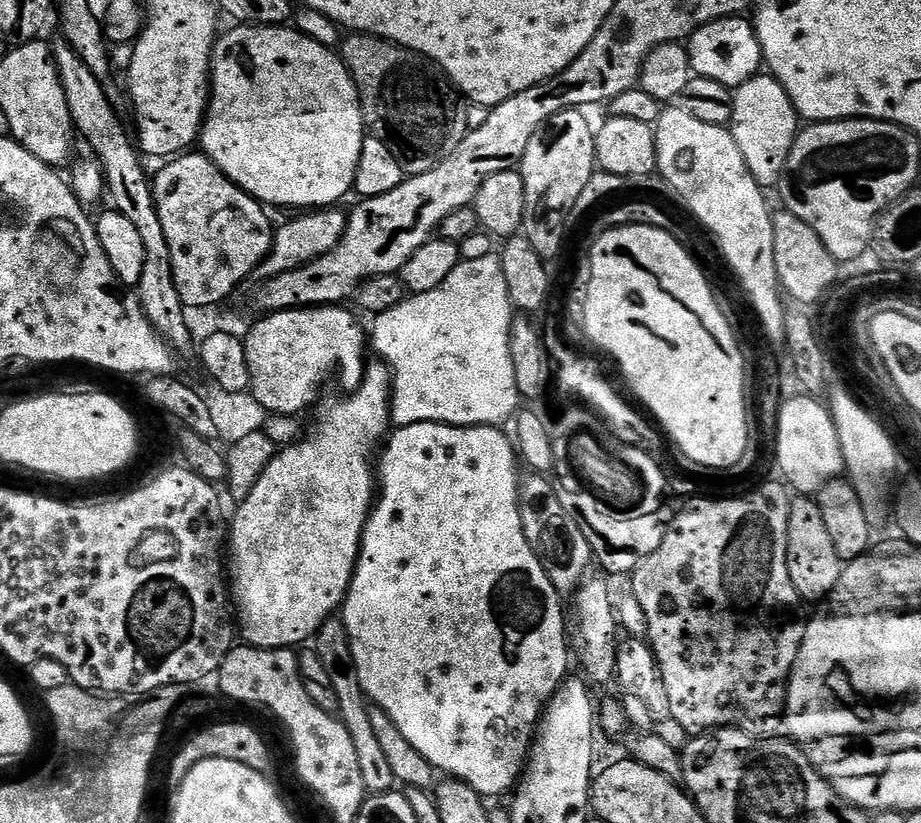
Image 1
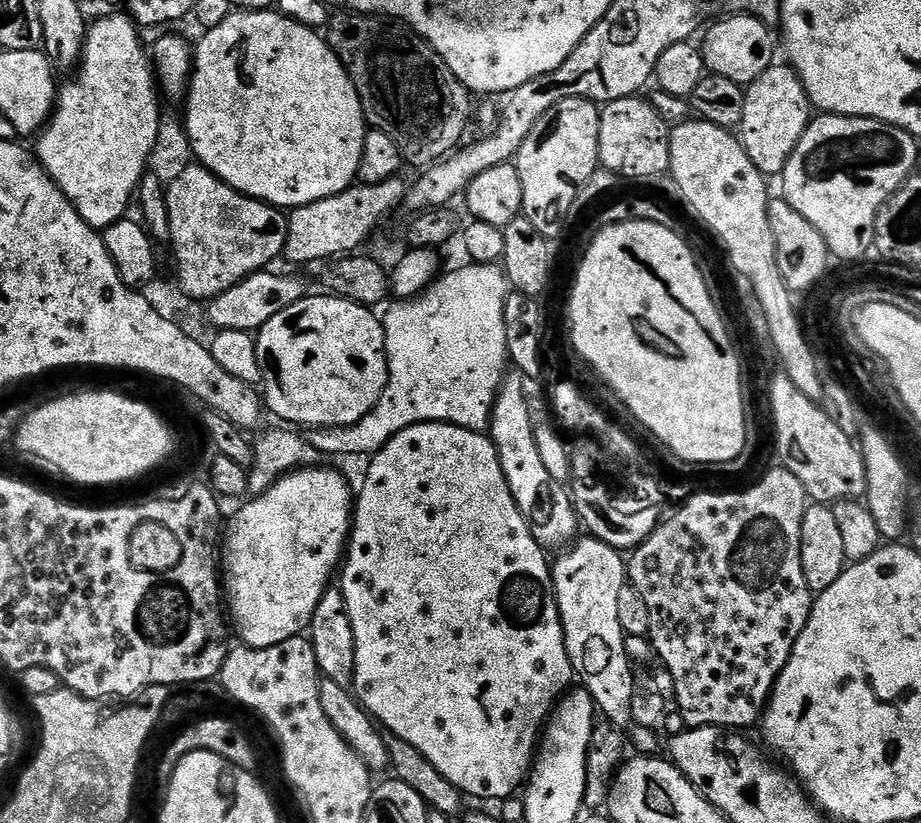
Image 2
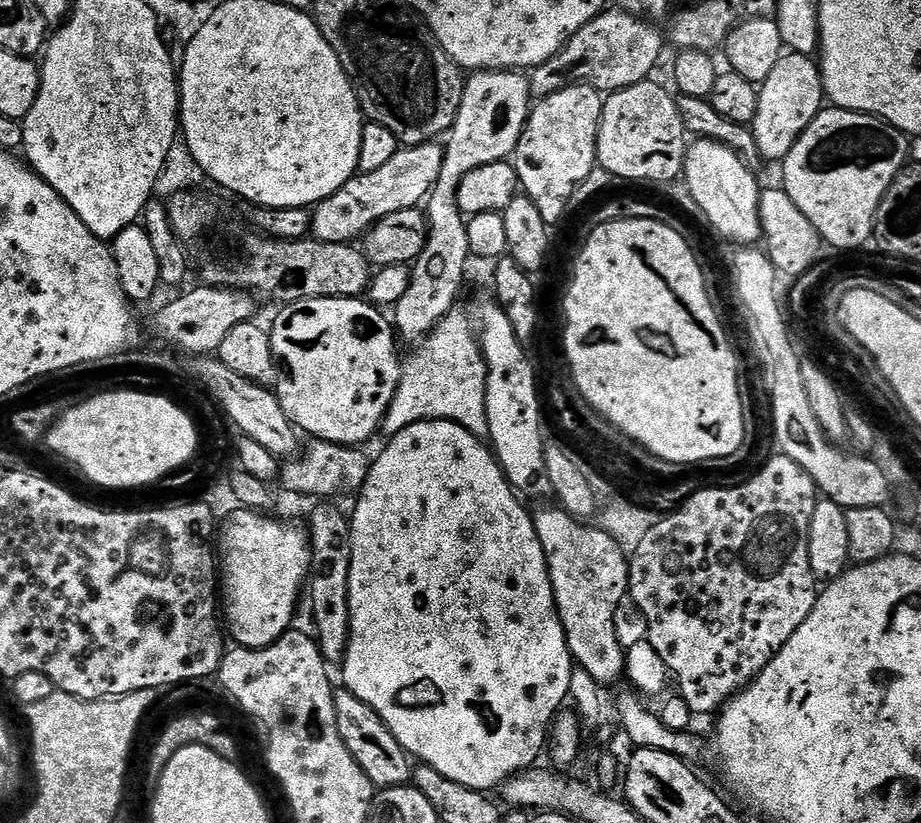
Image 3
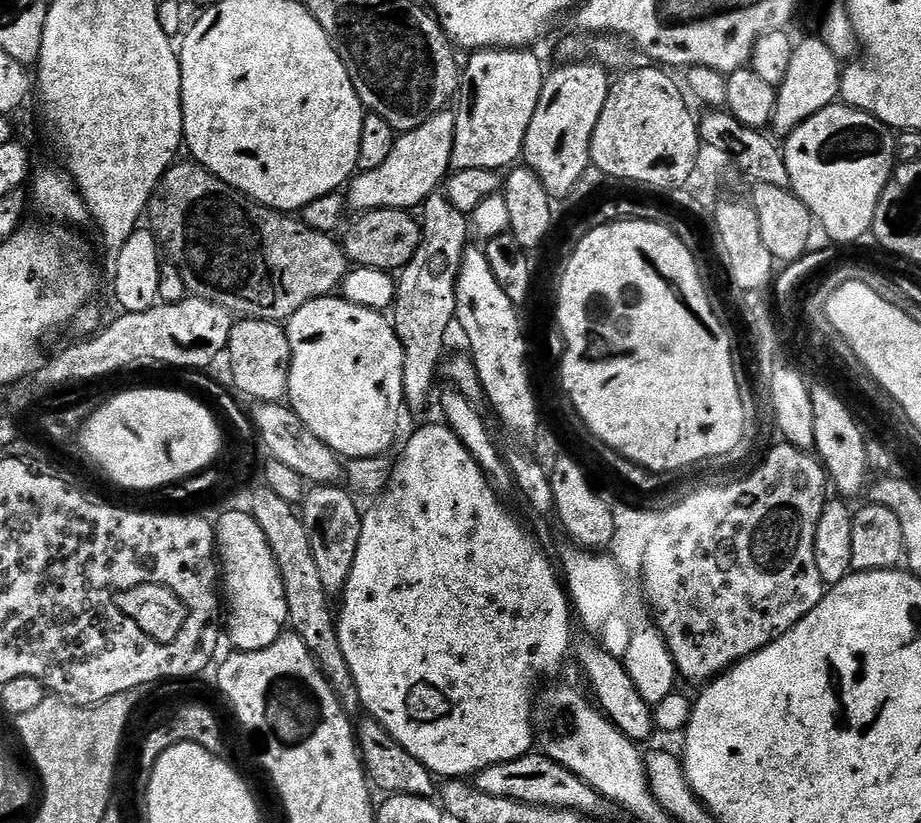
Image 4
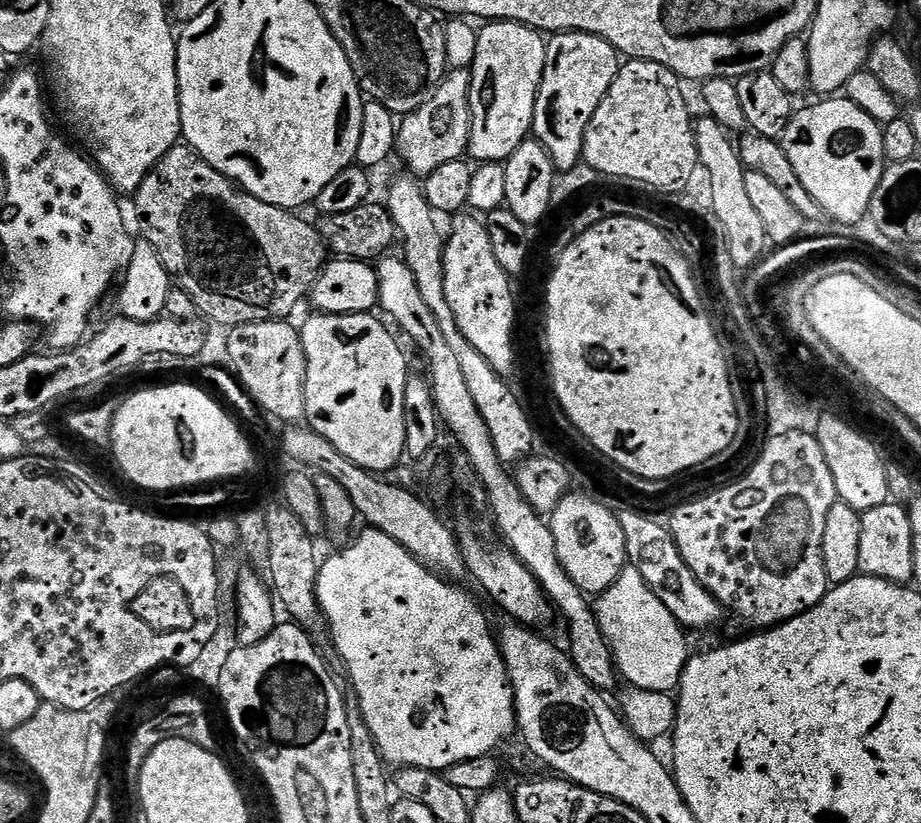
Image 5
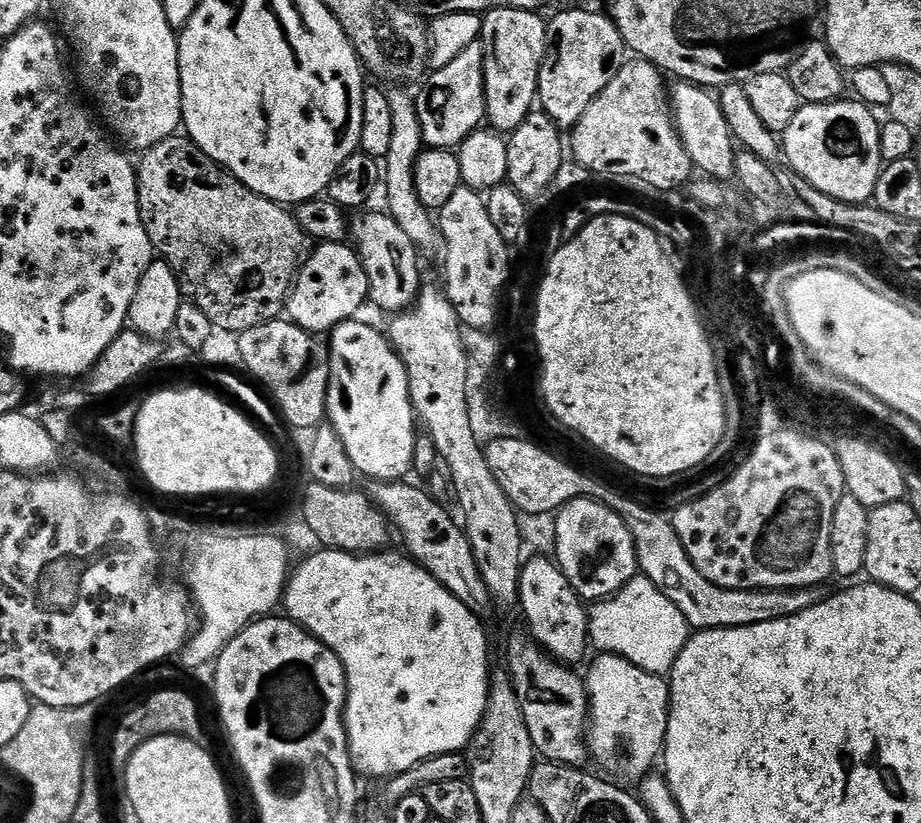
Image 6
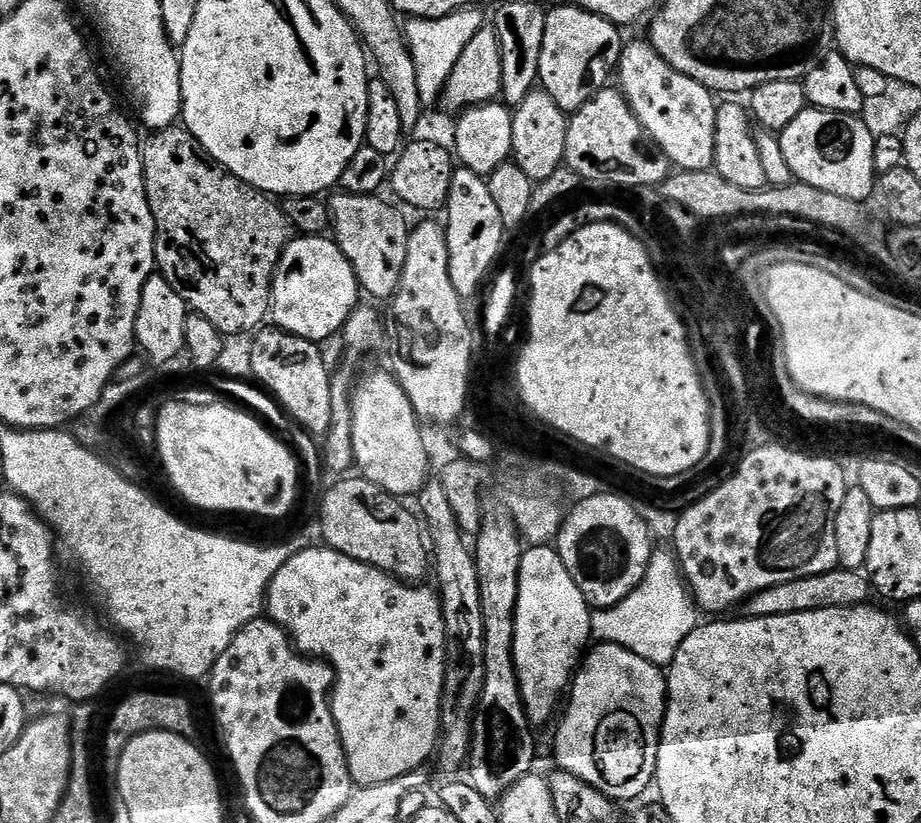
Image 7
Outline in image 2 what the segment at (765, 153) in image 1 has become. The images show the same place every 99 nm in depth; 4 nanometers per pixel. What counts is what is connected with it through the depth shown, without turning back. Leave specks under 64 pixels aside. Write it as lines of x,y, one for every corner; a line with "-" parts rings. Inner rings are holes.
774,62
752,84
744,88
744,105
742,106
742,122
738,129
738,139
750,161
766,178
783,173
789,158
794,154
802,134
808,129
810,117
814,109
808,102
808,95
798,78
798,74
787,63

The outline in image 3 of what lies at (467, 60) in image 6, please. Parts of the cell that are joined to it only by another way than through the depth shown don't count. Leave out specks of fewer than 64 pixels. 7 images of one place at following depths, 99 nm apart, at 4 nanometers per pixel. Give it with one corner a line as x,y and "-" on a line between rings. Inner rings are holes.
436,142
404,146
381,169
353,176
346,186
340,187
313,209
311,237
327,244
351,243
363,237
387,214
419,207
438,182
443,157
443,147

